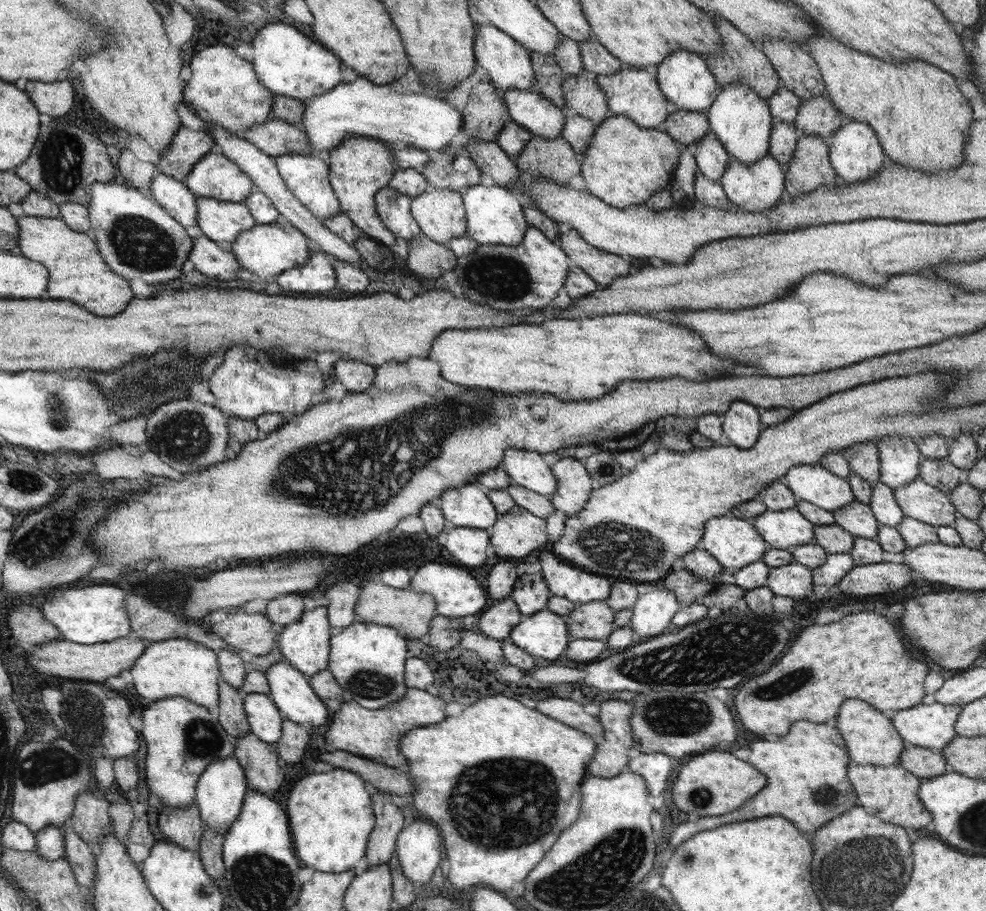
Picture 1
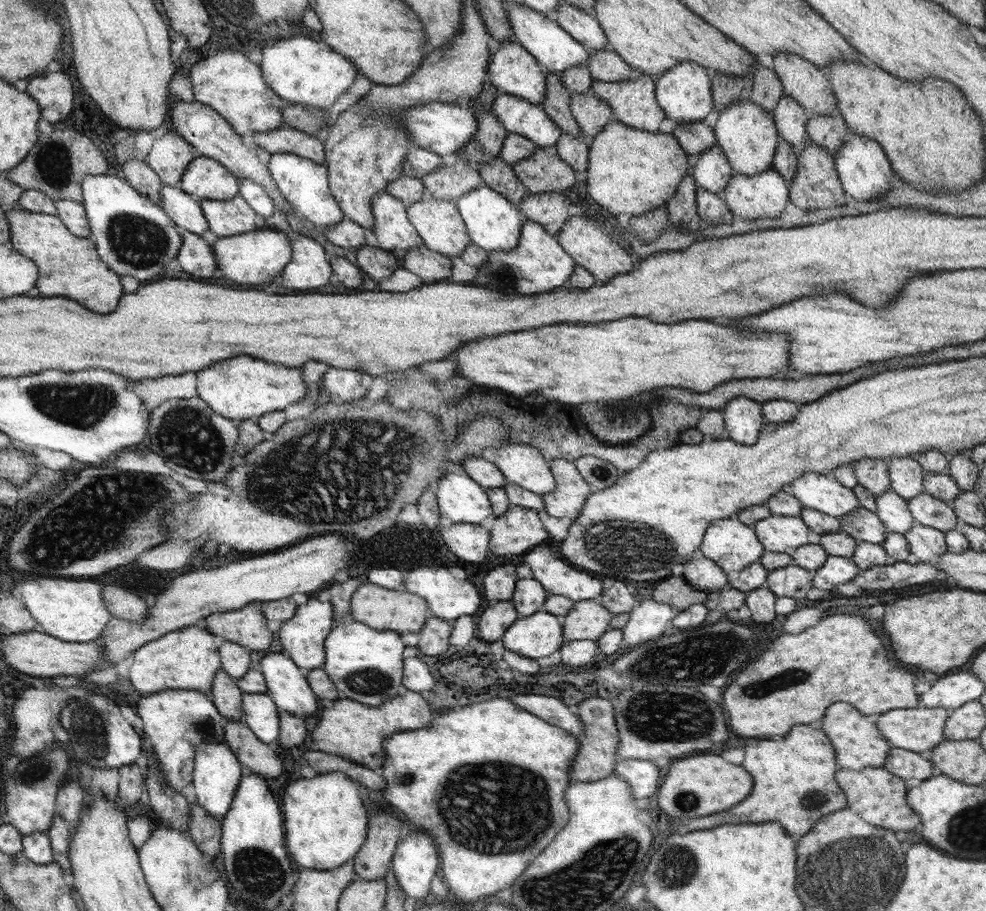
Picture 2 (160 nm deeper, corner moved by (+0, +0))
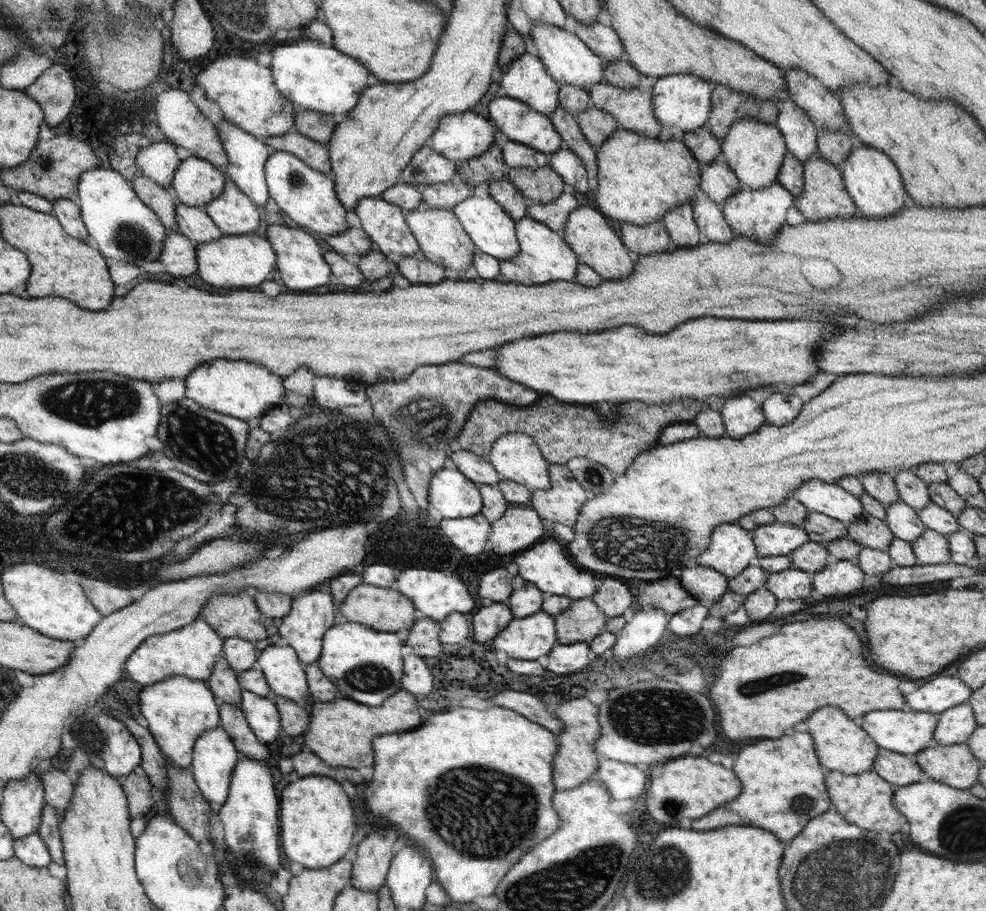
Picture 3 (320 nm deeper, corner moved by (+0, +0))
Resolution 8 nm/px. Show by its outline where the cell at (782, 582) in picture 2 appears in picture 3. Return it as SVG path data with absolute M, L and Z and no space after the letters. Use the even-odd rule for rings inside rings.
M791 567L782 572L769 573L765 587L774 593L778 600L798 600L811 596L813 572L804 572Z

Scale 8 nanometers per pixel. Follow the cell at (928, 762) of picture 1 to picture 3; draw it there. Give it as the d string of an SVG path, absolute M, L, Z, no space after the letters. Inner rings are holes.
M880 748L871 771L896 788L928 781L928 775L916 764L914 756L889 752Z

